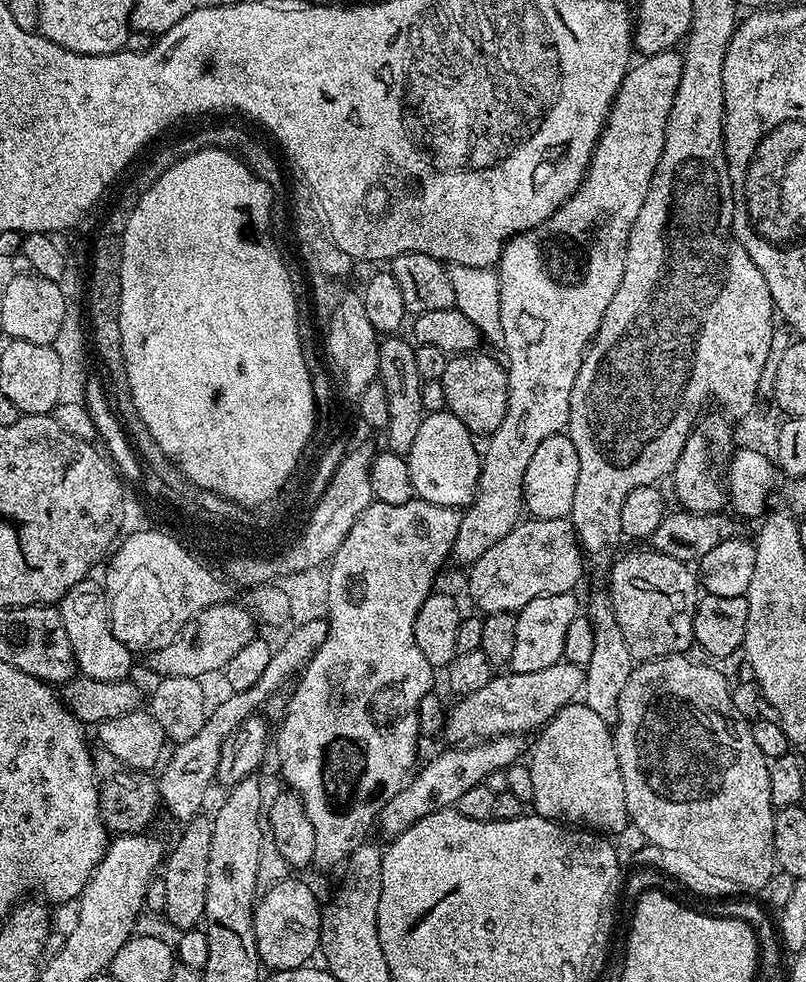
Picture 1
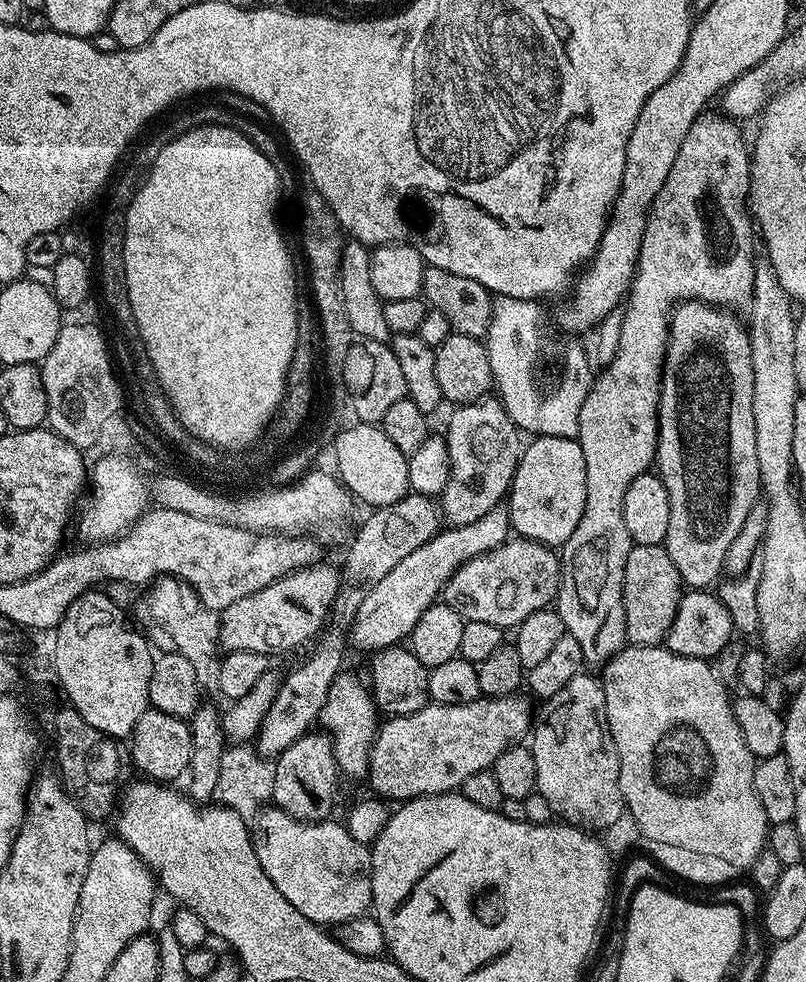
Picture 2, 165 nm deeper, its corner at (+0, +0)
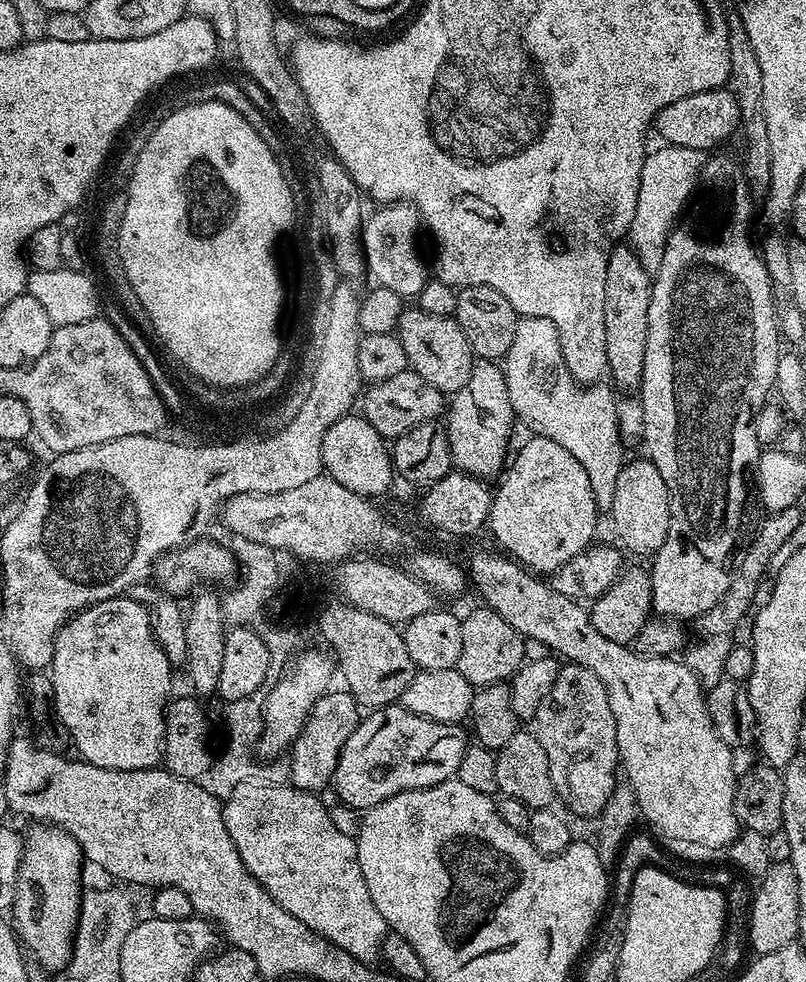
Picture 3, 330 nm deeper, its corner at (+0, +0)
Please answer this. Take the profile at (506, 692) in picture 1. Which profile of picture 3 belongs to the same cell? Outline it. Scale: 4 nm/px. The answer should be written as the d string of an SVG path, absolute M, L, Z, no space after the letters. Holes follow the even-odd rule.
M399 702L369 711L361 719L354 734L346 738L346 746L338 758L334 789L336 788L337 794L340 795L339 803L351 805L356 810L367 810L382 803L386 798L394 798L394 794L438 786L453 779L458 770L458 762L462 762L462 754L466 754L470 743L469 733L464 733L464 730L459 724L443 724L430 718L422 718L406 710Z

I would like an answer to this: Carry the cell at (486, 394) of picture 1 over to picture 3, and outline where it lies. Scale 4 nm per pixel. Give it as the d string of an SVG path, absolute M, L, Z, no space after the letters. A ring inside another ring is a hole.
M408 306L400 316L395 335L399 337L405 351L407 367L426 378L430 386L445 394L455 394L462 390L462 386L466 386L472 373L474 357L470 342L466 342L466 334L462 334L456 319L450 316L438 318L438 314L426 314L419 306Z

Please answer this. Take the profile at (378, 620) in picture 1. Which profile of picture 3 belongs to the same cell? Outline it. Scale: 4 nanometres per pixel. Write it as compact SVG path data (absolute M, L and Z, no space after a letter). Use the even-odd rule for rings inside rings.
M490 360L473 363L466 386L455 392L447 405L447 416L446 431L453 465L459 471L467 472L469 476L499 477L510 456L508 439L512 436L512 424L514 425L510 394L506 394L503 367Z

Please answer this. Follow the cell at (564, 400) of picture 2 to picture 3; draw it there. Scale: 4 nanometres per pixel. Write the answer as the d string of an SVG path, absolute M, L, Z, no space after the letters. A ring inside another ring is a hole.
M525 316L517 319L514 342L504 356L502 367L513 417L519 423L521 420L531 435L550 438L550 442L558 442L558 446L570 450L570 454L582 462L586 478L590 478L590 490L594 490L597 509L611 509L614 482L626 463L626 449L618 430L617 397L612 396L613 389L577 384L562 358L558 330L550 318Z

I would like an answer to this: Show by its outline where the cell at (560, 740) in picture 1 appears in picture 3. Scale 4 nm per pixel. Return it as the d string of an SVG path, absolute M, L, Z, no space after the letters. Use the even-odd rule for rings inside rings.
M571 662L561 667L558 678L542 706L538 706L534 717L534 735L542 742L546 758L550 762L550 778L559 803L569 808L573 817L599 817L603 812L610 794L618 787L618 765L620 751L616 737L616 719L610 710L610 698L606 686L586 666Z

